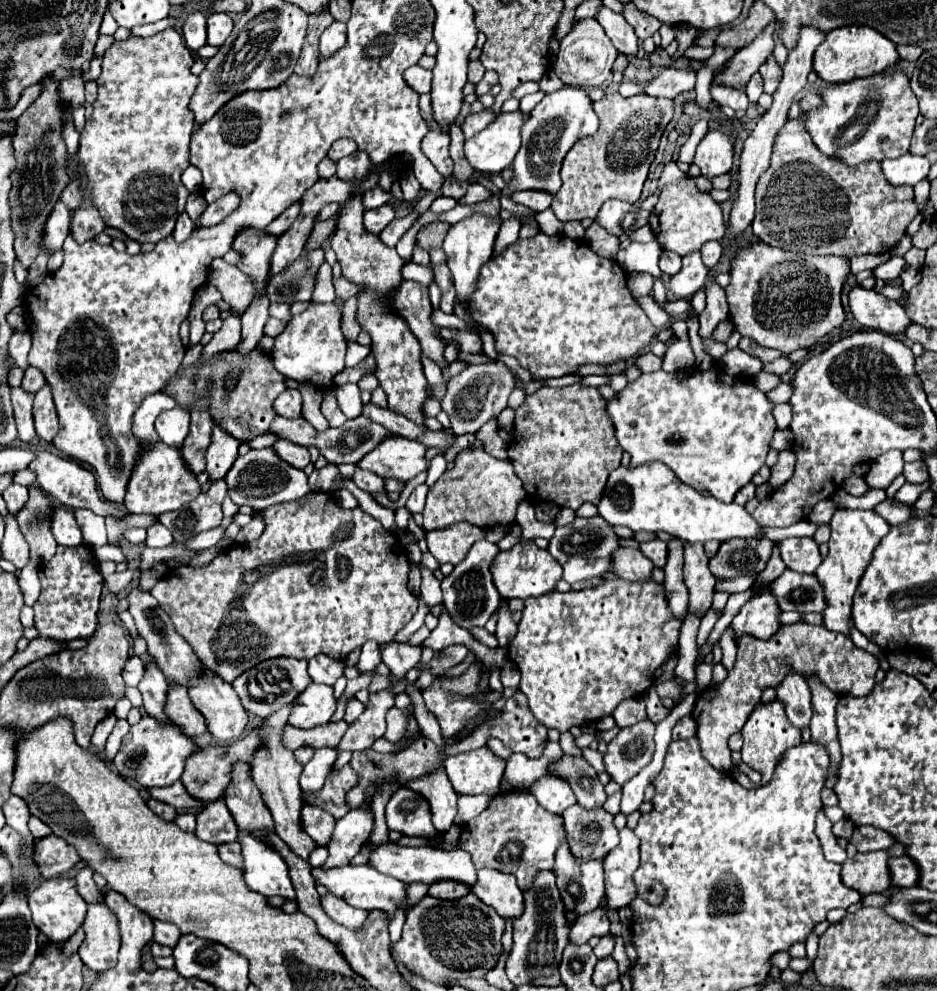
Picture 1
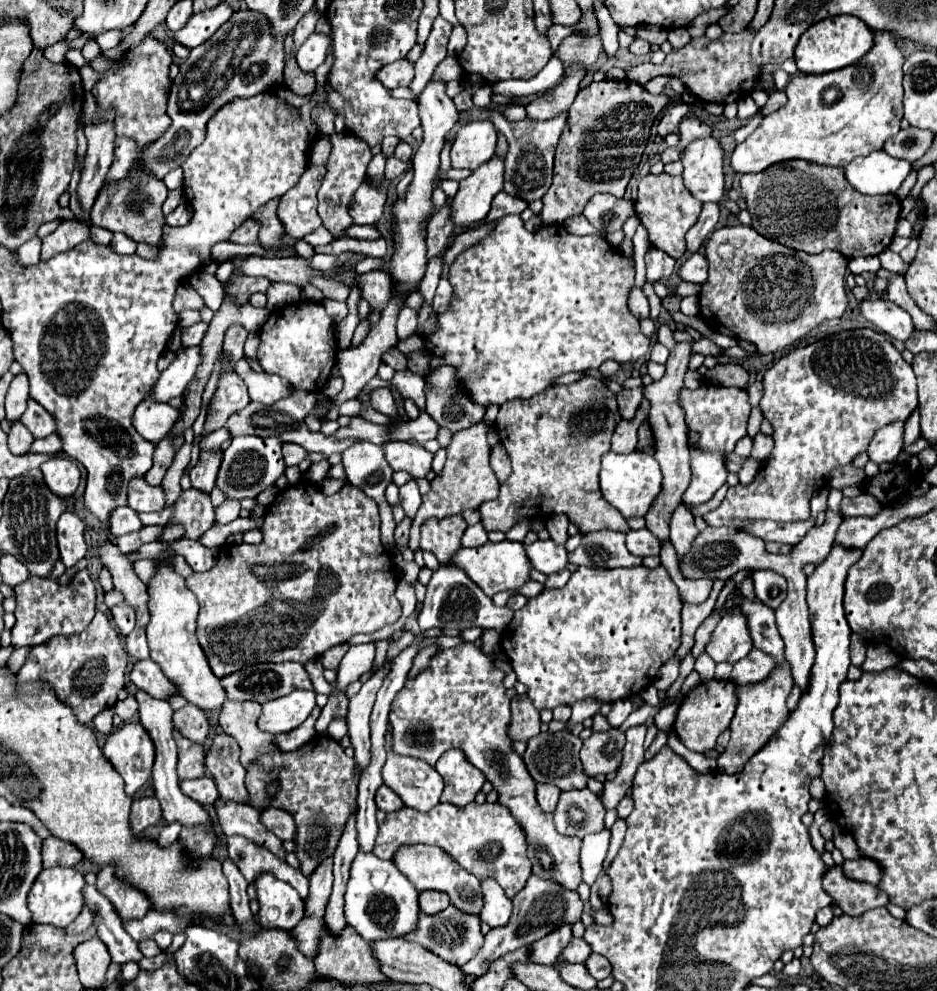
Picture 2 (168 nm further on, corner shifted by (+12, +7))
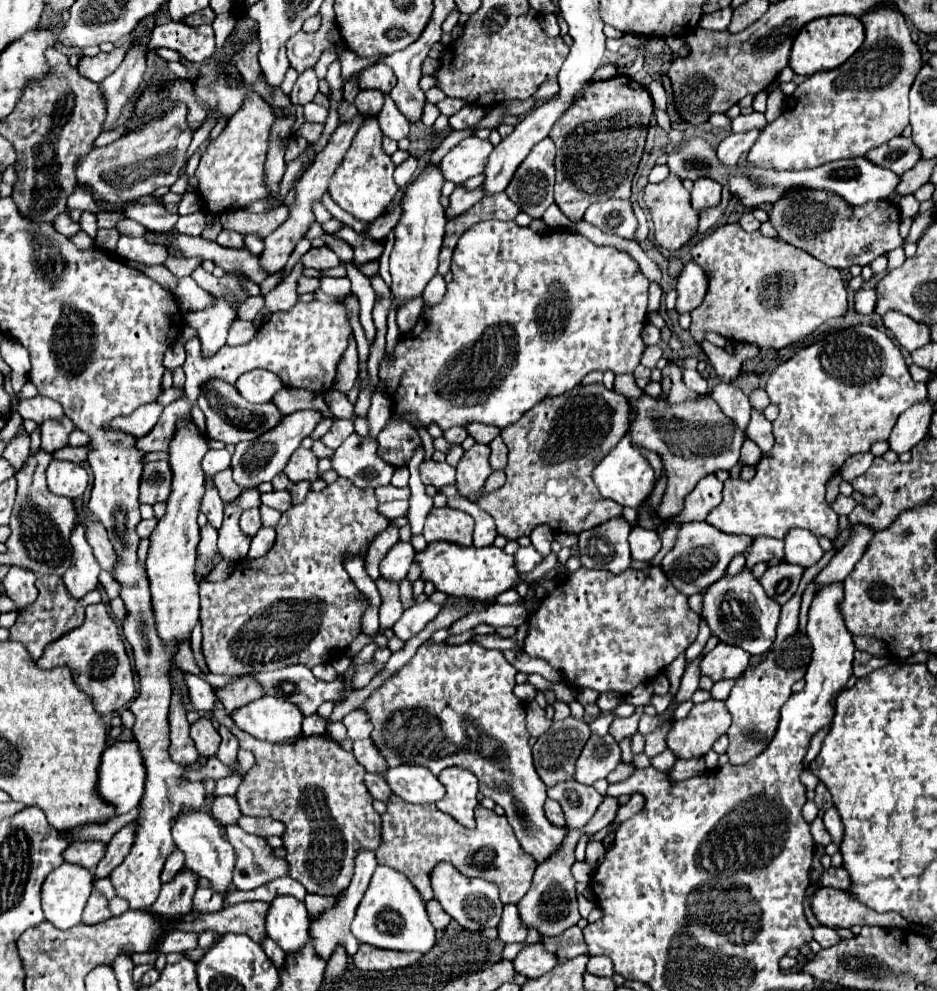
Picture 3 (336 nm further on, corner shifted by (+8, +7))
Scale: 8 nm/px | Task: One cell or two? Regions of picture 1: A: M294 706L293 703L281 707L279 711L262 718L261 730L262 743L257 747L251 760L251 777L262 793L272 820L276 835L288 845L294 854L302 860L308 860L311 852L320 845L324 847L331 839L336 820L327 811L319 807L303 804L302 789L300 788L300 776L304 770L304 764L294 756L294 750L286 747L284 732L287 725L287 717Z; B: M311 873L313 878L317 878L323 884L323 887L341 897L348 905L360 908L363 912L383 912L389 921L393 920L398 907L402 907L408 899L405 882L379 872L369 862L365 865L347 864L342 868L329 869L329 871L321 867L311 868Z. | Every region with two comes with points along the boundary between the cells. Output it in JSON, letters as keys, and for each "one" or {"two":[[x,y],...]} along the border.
{"A":{"two":[[303,804],[298,814],[298,823],[316,846]]},"B":"one"}

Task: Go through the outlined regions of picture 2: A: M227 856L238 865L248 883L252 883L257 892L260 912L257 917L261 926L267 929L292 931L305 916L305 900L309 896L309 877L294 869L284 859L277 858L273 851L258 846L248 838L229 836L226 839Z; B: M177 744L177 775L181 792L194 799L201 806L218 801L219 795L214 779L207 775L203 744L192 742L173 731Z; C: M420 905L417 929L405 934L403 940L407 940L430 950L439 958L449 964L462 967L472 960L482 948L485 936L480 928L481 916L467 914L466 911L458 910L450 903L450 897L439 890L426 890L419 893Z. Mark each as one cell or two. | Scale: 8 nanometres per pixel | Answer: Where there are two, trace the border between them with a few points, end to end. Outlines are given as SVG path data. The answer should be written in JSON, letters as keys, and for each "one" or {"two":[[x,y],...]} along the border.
{"A":{"two":[[253,883],[263,872],[271,872],[280,880],[286,881],[304,901]]},"B":{"two":[[206,775],[192,779],[179,781]]},"C":{"two":[[450,903],[444,909],[435,913],[421,912]]}}

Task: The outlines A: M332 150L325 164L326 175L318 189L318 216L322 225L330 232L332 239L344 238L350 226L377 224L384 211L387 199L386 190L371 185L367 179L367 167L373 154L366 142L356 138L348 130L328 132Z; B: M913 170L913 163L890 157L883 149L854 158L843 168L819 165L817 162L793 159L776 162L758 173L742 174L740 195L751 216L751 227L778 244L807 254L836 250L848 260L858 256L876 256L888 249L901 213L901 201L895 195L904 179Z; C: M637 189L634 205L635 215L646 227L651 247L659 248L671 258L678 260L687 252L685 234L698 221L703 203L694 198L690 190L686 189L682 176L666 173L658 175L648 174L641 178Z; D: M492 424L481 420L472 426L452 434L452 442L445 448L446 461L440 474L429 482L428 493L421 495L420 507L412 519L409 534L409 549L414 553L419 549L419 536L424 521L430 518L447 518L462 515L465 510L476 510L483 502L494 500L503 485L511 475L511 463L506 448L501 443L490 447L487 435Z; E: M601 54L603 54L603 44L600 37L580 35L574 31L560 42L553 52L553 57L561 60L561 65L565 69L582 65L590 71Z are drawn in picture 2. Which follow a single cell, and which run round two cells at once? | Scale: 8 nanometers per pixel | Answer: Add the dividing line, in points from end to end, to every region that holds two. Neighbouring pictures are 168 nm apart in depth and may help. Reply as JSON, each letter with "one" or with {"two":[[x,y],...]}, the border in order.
{"A":{"two":[[365,181],[354,191],[349,203],[348,212],[354,224]]},"B":{"two":[[843,168],[842,171],[845,174],[846,180],[859,192],[869,195],[894,194]]},"C":"one","D":{"two":[[491,447],[489,449],[489,463],[500,484]]},"E":"one"}

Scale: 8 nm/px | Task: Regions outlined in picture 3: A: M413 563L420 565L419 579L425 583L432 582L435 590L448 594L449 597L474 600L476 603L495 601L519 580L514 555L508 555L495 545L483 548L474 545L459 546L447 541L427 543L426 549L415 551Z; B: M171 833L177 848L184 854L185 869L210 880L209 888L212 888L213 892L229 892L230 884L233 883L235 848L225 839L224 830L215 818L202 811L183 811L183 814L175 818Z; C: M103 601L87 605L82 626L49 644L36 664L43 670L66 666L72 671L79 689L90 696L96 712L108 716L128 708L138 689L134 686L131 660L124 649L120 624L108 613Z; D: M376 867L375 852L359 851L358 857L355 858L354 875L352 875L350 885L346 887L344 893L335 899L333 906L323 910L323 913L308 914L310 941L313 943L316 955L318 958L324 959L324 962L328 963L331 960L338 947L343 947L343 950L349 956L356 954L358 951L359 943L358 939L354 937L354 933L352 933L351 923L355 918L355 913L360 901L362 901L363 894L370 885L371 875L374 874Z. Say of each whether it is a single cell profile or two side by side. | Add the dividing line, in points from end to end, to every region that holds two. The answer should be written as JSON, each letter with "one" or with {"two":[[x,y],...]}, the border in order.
{"A":"one","B":"one","C":"one","D":"one"}

